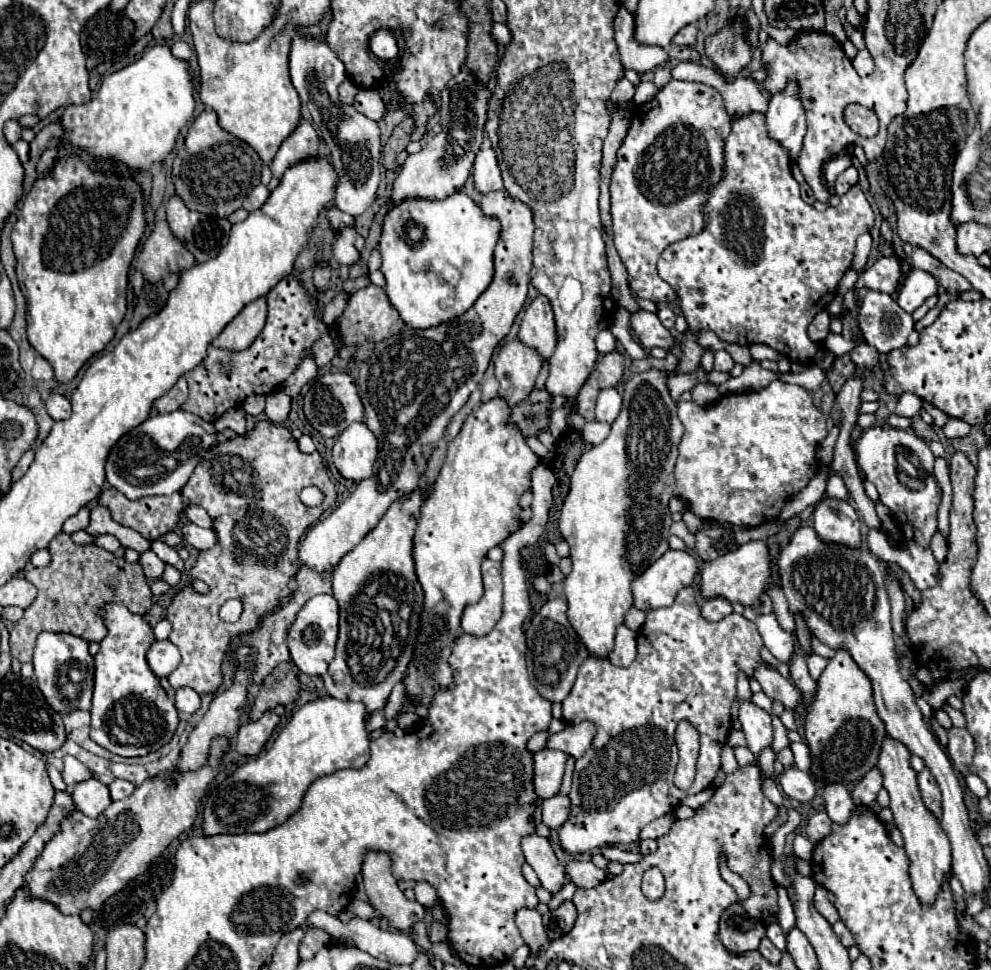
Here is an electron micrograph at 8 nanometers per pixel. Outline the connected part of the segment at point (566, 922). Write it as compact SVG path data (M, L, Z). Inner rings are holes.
M562 901L558 909L550 911L548 917L544 917L544 929L550 941L556 941L564 935L568 935L572 931L572 927L576 925L576 917L578 917L578 909L572 901Z

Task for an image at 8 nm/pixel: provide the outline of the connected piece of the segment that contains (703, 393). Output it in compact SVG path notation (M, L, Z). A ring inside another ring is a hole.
M696 383L696 387L690 393L692 393L692 401L702 407L712 405L720 397L718 387L712 383Z

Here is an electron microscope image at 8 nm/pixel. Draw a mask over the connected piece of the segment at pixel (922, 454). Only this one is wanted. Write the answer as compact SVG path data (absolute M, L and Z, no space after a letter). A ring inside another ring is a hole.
M870 427L862 433L856 445L856 461L864 479L872 481L880 493L880 501L890 507L894 513L894 521L898 521L898 529L904 535L904 541L894 555L880 555L878 559L886 563L896 563L912 577L914 585L922 591L930 585L936 585L938 565L930 549L930 539L936 533L936 511L940 503L940 487L932 475L934 455L930 447L916 437L910 429L894 429L894 427ZM902 457L916 467L916 471L906 471L902 465Z

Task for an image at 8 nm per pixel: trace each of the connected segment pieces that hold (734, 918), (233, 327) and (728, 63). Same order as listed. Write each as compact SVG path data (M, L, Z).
M730 905L720 919L720 939L732 953L746 953L758 949L760 939L766 935L766 927L750 917L742 905Z
M258 297L248 303L240 315L236 315L226 329L212 341L214 347L222 349L246 349L266 323L266 297Z
M734 15L720 31L704 39L704 55L716 65L716 71L728 81L734 81L740 71L744 71L754 51L748 43L748 27L742 15Z

